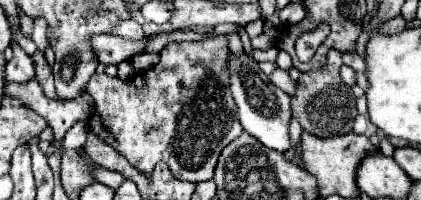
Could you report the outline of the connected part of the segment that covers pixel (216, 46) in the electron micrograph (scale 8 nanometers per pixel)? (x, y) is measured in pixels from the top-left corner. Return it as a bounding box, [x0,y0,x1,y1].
[84,35,244,183]

